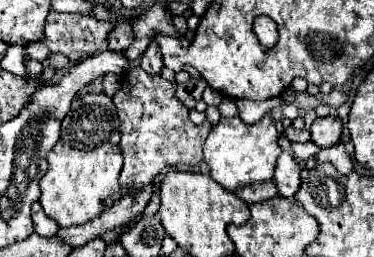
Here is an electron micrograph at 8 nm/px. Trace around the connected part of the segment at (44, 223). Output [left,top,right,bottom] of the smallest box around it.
[31,203,57,237]

